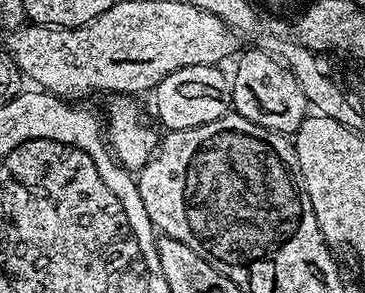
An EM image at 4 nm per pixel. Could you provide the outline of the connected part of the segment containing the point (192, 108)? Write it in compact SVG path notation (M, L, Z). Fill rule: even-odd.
M185 66L168 74L154 88L155 107L160 121L169 131L182 131L209 124L213 120L228 114L232 106L232 86L228 76L220 72L218 66Z

